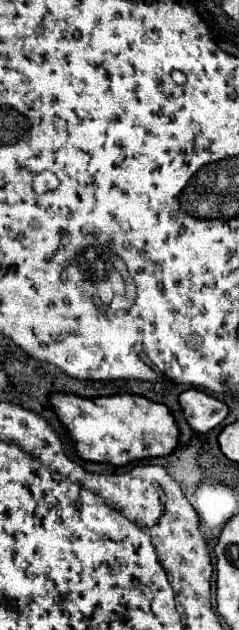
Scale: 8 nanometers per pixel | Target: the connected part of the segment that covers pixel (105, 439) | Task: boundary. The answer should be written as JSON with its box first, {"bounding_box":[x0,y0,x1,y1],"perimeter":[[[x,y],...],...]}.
{"bounding_box":[49,392,179,466],"perimeter":[[[55,392],[49,396],[49,404],[73,440],[75,454],[83,460],[125,466],[133,460],[167,456],[175,450],[179,440],[179,428],[169,408],[137,394],[81,398],[77,394]]]}

